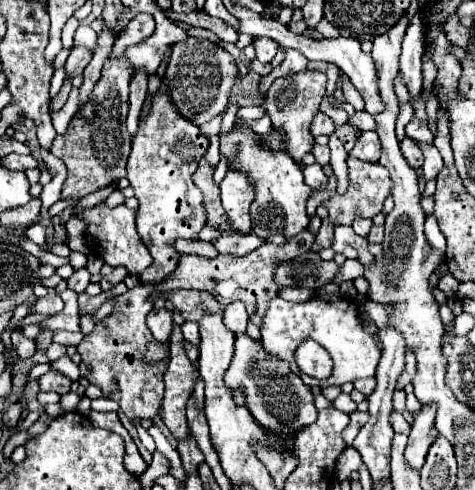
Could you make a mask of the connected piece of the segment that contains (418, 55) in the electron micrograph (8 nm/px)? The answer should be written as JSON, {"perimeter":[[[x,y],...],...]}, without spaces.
{"perimeter":[[[414,16],[406,30],[400,56],[400,72],[412,98],[422,90],[422,42],[426,42],[426,34],[422,34],[422,18]]]}

